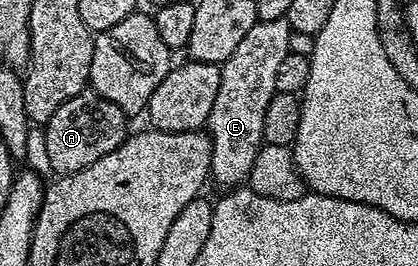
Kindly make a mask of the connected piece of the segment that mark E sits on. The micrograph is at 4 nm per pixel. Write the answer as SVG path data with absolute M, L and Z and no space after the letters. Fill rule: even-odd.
M286 17L256 21L219 69L221 90L205 125L211 138L211 176L219 184L239 186L251 175L264 143L265 114L276 93L278 67L290 52L291 34Z

